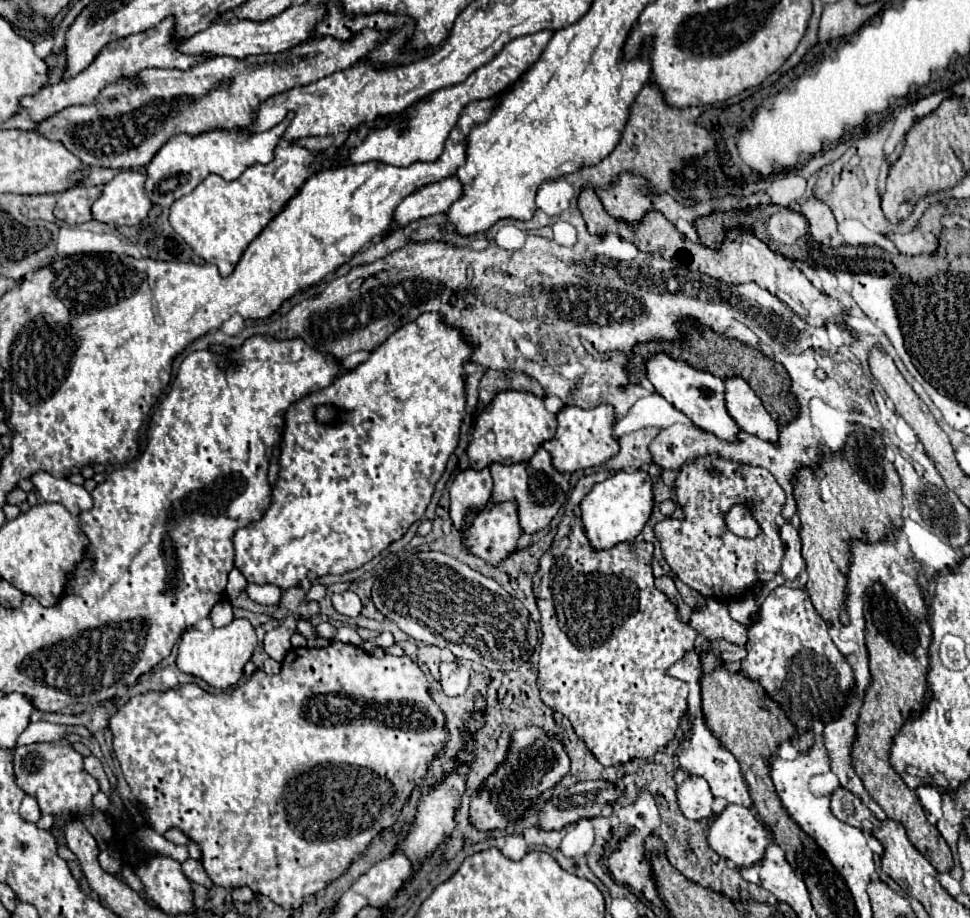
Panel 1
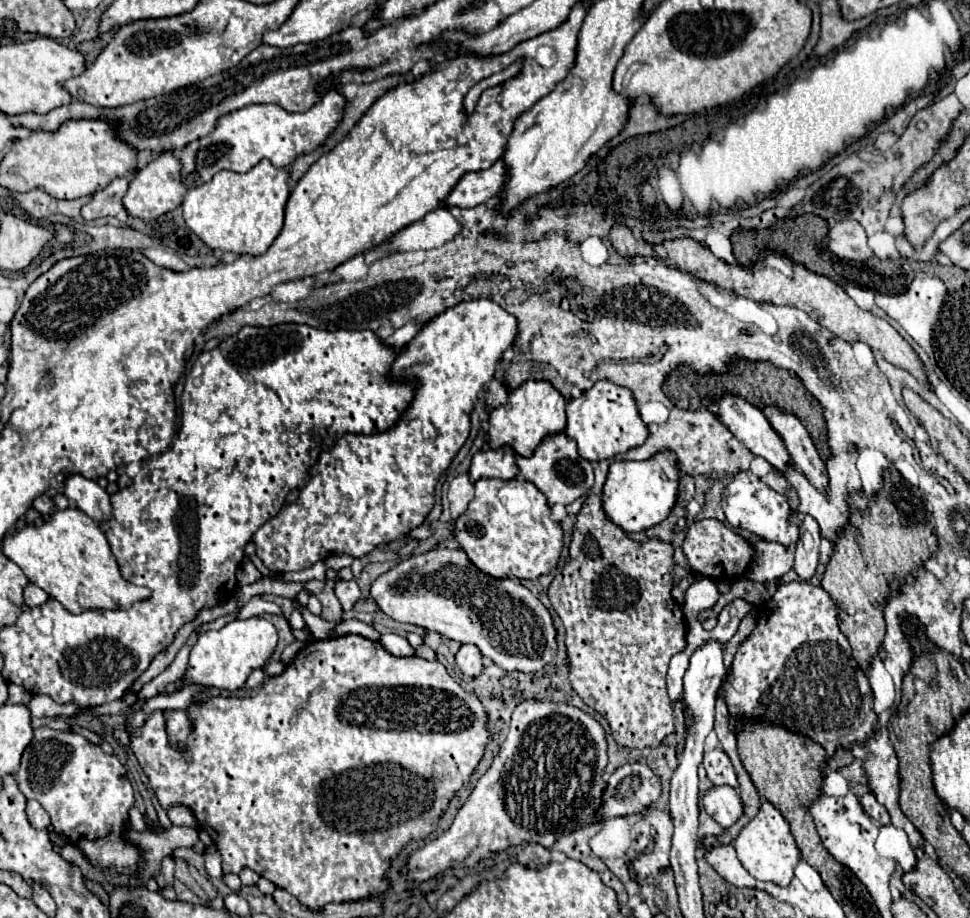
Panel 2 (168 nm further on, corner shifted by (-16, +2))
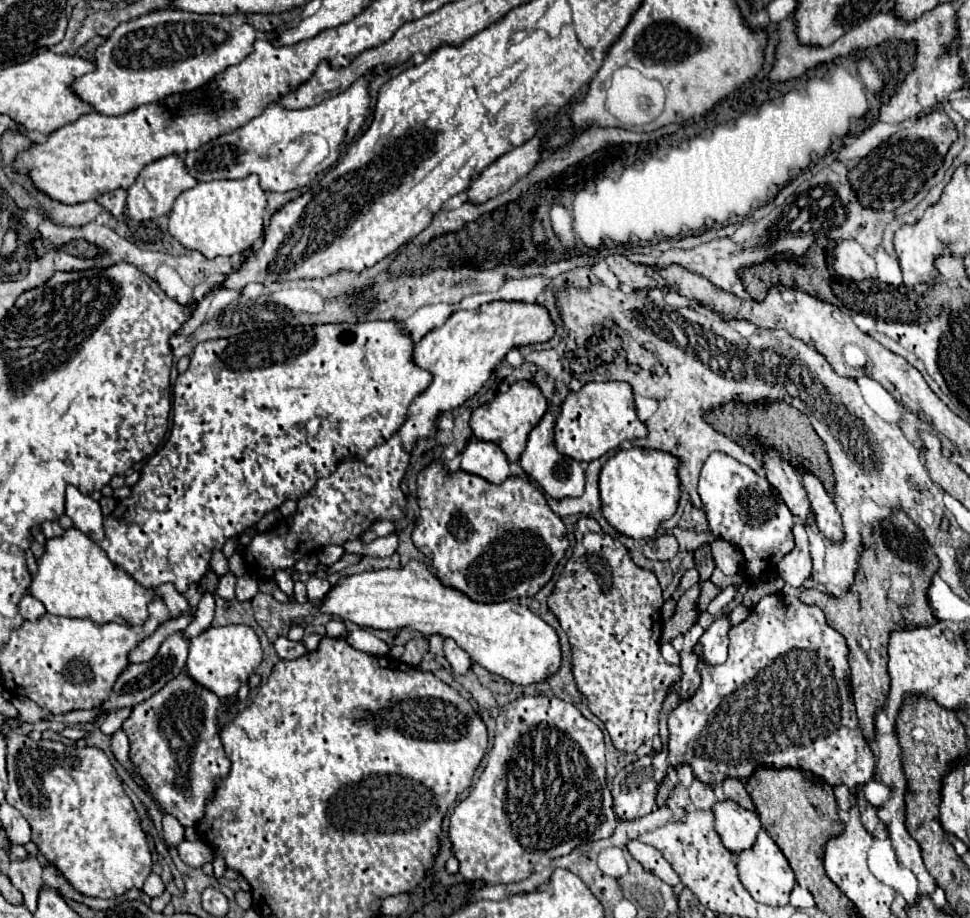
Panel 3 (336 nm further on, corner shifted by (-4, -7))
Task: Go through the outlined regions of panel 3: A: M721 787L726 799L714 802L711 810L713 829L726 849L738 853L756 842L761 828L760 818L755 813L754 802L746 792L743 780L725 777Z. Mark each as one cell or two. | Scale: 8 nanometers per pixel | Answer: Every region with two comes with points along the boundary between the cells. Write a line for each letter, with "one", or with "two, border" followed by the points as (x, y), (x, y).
A: two, border (726, 799), (734, 800), (754, 812)

